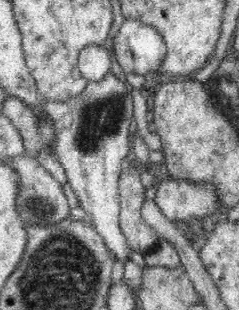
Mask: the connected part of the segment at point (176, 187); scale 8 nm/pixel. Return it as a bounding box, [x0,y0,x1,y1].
[154,177,221,224]

